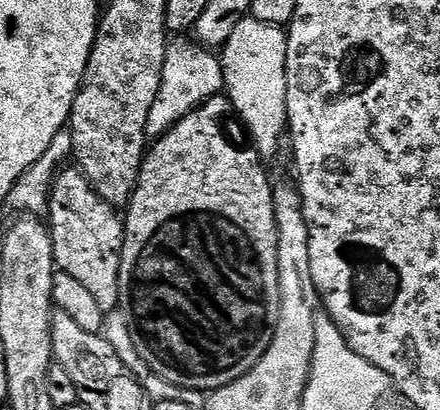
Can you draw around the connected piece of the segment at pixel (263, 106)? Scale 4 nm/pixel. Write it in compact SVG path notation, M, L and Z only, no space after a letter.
M246 19L240 22L237 30L229 34L229 42L221 49L223 62L223 87L225 95L235 108L235 116L243 119L247 132L251 135L250 143L259 151L260 156L270 158L279 152L279 143L284 143L287 127L287 33L277 26L265 22Z

